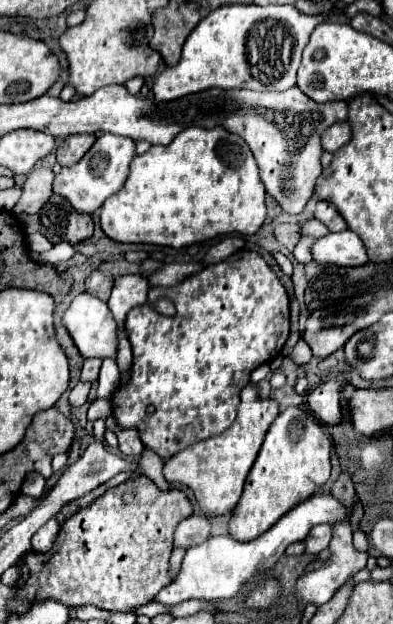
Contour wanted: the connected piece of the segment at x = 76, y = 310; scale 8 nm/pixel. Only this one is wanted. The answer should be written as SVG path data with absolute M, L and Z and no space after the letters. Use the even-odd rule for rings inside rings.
M89 293L77 295L63 315L63 325L85 359L117 357L117 325L105 301Z

